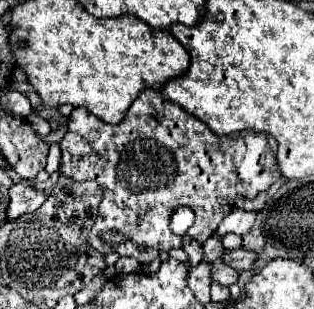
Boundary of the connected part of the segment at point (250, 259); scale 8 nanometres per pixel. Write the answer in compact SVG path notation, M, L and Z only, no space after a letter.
M235 249L235 251L227 251L223 255L225 263L231 265L233 269L237 271L243 271L243 269L251 269L257 261L257 253L255 251L245 251L245 249Z

